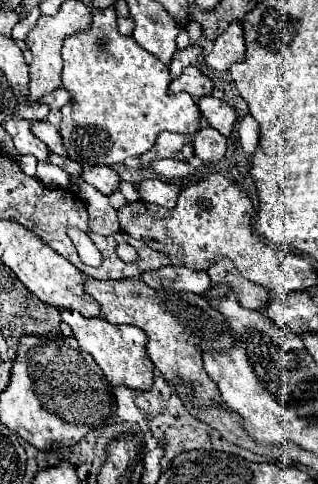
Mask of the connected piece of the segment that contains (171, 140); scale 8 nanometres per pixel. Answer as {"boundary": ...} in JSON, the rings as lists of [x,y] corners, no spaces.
{"boundary":[[[163,134],[157,138],[155,146],[141,156],[141,164],[147,166],[157,158],[175,158],[187,162],[193,158],[193,134]]]}

